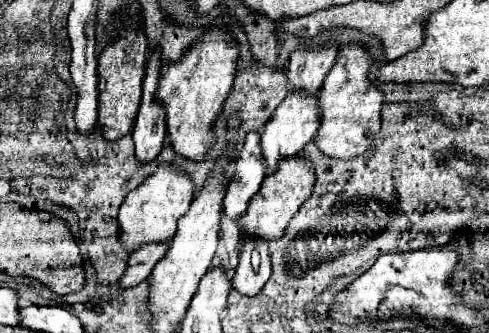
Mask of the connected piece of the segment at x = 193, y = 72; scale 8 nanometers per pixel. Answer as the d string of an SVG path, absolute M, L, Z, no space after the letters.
M217 21L217 25L191 49L187 49L177 63L171 63L167 67L167 75L159 79L155 101L165 107L167 133L177 155L191 161L203 161L207 157L207 151L215 145L211 127L217 121L223 103L233 87L237 73L237 55L239 47L233 43L233 37L227 33L221 21Z

